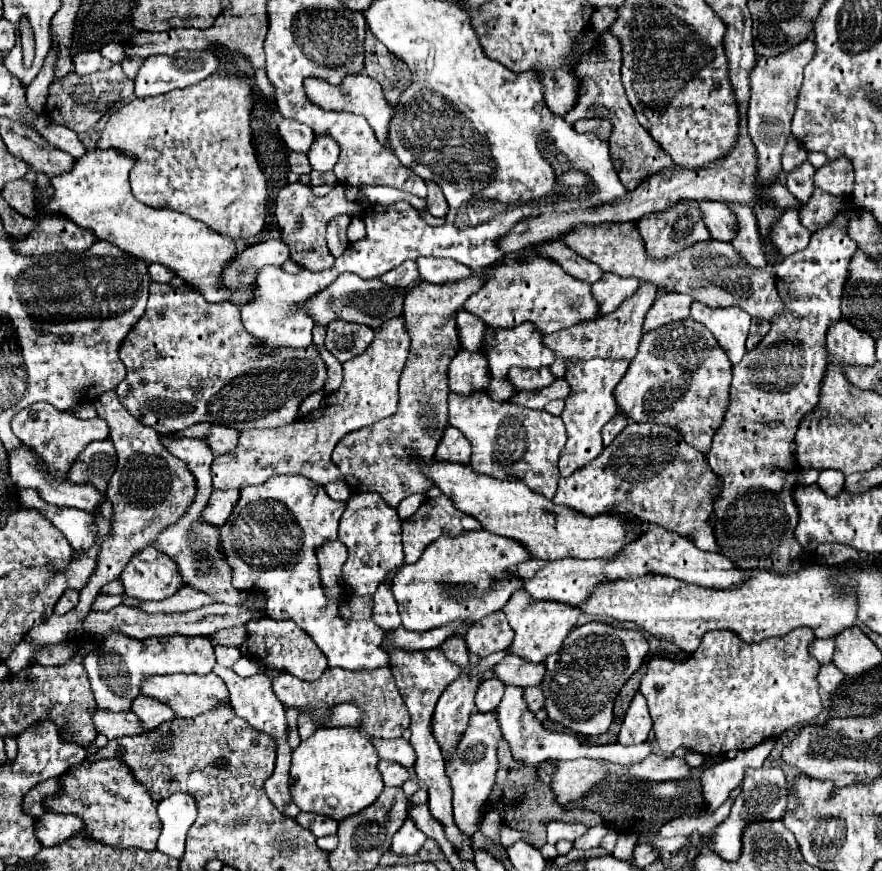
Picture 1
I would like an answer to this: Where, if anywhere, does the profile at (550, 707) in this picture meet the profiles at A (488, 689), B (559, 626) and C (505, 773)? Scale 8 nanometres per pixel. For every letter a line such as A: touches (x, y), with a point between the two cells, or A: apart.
A: apart
B: touches (561, 644)
C: apart

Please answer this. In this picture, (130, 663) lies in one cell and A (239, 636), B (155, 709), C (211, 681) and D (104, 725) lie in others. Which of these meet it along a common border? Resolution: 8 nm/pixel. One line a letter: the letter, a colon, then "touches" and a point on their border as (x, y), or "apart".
A: touches (208, 642)
B: touches (133, 700)
C: touches (172, 674)
D: touches (113, 711)

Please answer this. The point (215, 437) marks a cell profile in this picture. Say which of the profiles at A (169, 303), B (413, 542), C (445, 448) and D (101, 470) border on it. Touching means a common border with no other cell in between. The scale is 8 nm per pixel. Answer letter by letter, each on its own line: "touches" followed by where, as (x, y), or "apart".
A: touches (226, 426)
B: apart
C: apart
D: apart

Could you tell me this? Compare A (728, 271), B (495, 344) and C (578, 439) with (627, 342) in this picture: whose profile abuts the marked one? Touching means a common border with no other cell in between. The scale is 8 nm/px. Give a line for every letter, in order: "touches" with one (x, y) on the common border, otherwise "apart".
A: touches (652, 285)
B: touches (547, 347)
C: touches (599, 357)

